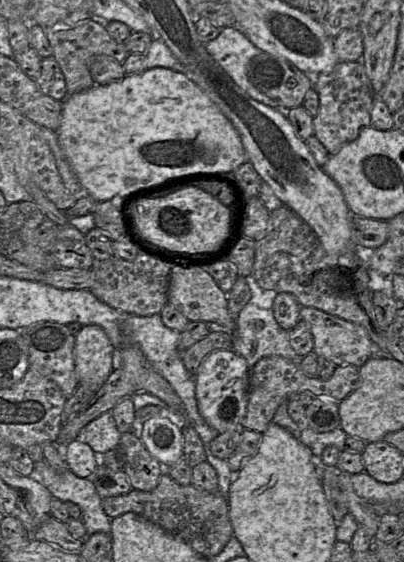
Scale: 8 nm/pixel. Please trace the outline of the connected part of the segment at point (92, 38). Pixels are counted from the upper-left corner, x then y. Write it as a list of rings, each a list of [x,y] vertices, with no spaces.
[[[93,18],[79,22],[75,26],[57,26],[43,28],[53,50],[53,57],[58,62],[65,78],[67,96],[85,91],[93,87],[94,81],[89,71],[90,58],[95,55],[106,55],[114,58],[117,62],[123,61],[130,54],[124,43],[113,39],[105,28],[105,23]]]

